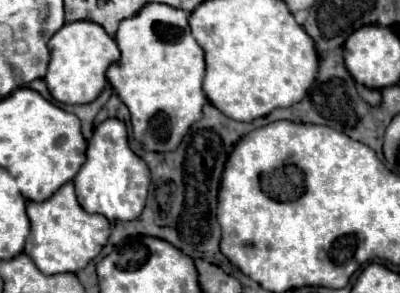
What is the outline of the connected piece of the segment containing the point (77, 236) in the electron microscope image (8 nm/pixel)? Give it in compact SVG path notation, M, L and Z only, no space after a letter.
M66 182L52 198L44 202L28 202L26 204L30 218L30 236L24 252L34 260L34 264L44 274L60 274L60 272L78 272L90 260L94 260L110 236L110 224L100 214L88 214L76 200L74 184Z

